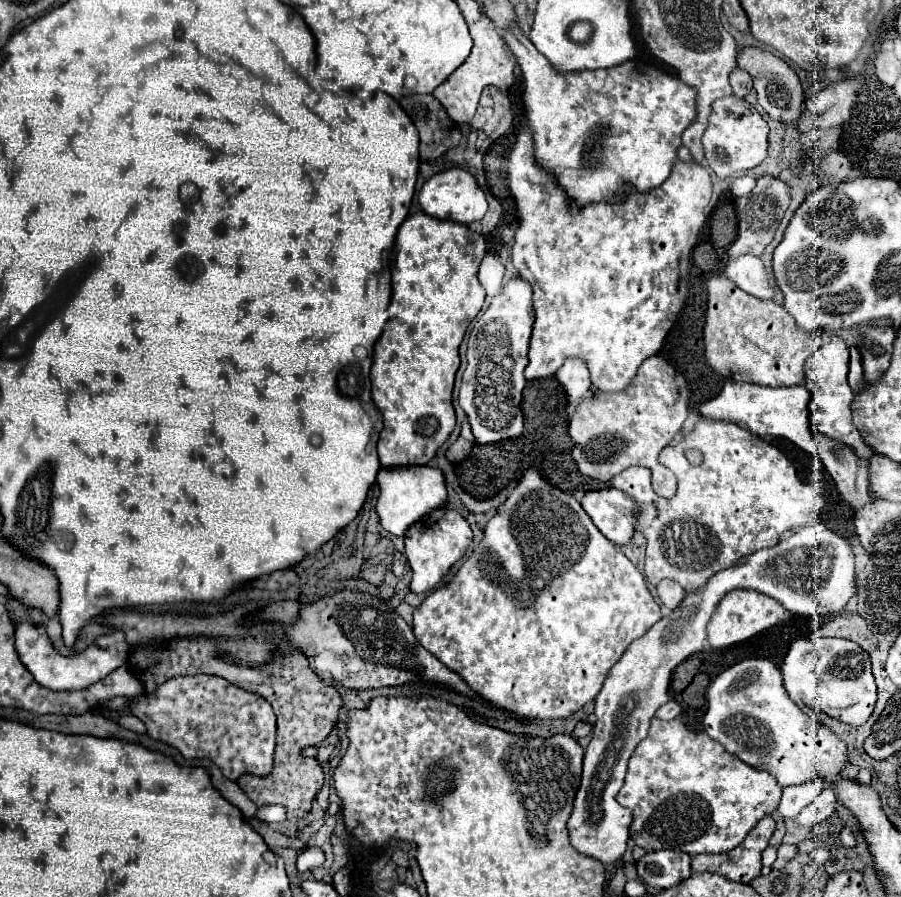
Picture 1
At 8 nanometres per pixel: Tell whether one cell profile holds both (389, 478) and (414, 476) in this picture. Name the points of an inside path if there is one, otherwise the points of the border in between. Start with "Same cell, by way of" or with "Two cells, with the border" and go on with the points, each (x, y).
Same cell, by way of (403, 487)

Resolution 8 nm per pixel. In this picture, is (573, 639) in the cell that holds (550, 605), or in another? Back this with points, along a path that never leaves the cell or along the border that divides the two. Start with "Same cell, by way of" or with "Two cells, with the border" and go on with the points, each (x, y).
Same cell, by way of (558, 621)

